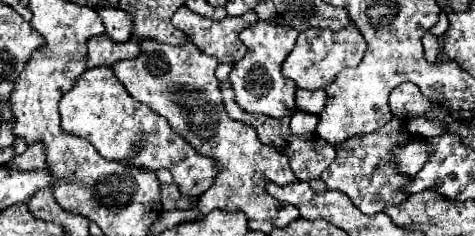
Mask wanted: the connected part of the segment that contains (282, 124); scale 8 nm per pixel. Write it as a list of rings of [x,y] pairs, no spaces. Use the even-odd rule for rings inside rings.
[[[228,83],[222,87],[222,97],[224,97],[224,107],[226,107],[226,113],[230,119],[238,119],[240,123],[244,125],[250,125],[256,129],[256,133],[260,135],[260,141],[264,145],[270,145],[270,147],[276,147],[280,153],[288,155],[290,159],[290,167],[294,171],[294,175],[300,179],[300,181],[306,181],[314,193],[324,193],[326,191],[326,183],[320,179],[320,173],[332,163],[334,155],[336,155],[336,147],[332,147],[330,143],[324,143],[324,139],[320,139],[320,135],[306,135],[306,137],[296,137],[288,131],[288,123],[290,123],[290,117],[282,117],[282,119],[272,119],[272,117],[266,117],[266,115],[252,115],[252,113],[246,113],[238,107],[238,103],[234,101],[234,95],[232,95],[232,89],[228,87]]]

